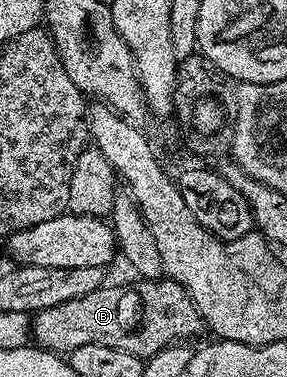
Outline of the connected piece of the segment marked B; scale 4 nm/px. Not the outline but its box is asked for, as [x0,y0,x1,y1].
[31,277,199,359]

